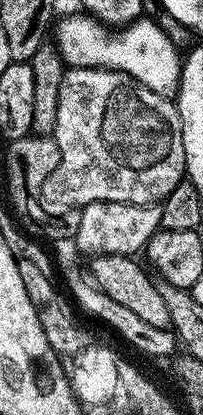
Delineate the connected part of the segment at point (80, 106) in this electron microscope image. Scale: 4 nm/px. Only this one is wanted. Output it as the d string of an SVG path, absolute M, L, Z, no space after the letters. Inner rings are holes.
M67 67L63 72L61 89L57 99L57 125L53 136L61 153L61 179L67 182L66 194L76 204L86 205L97 201L113 201L114 203L154 203L166 199L169 193L173 193L175 186L184 182L187 165L185 163L185 145L183 144L183 123L179 120L178 106L168 96L153 93L145 85L141 85L133 77L129 77L120 71L110 71L104 67Z

